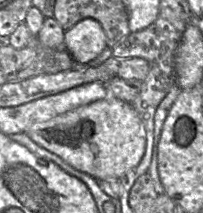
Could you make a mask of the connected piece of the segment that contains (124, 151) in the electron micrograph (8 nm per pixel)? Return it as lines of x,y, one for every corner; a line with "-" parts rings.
112,96
35,123
26,134
42,148
96,180
120,179
139,164
146,149
146,132
138,114
131,104

